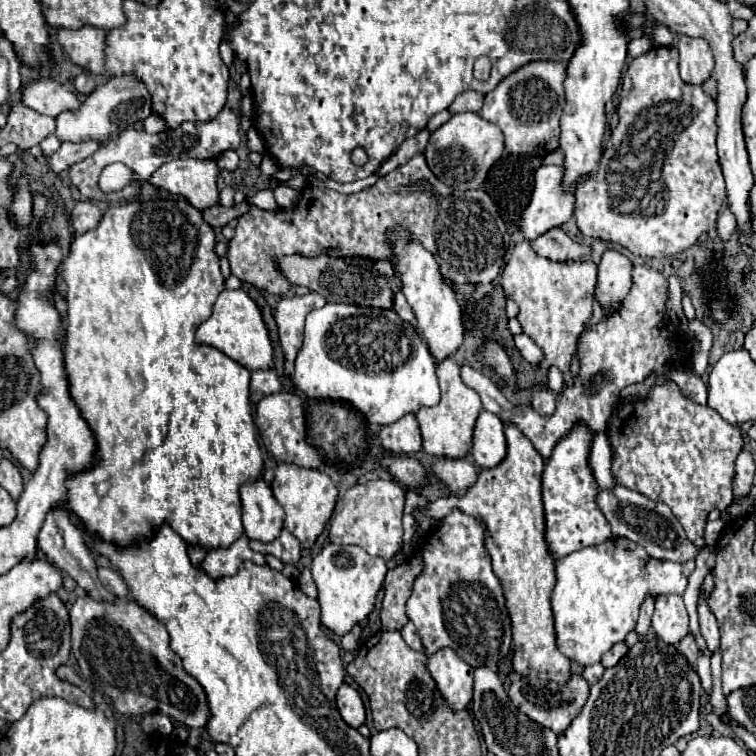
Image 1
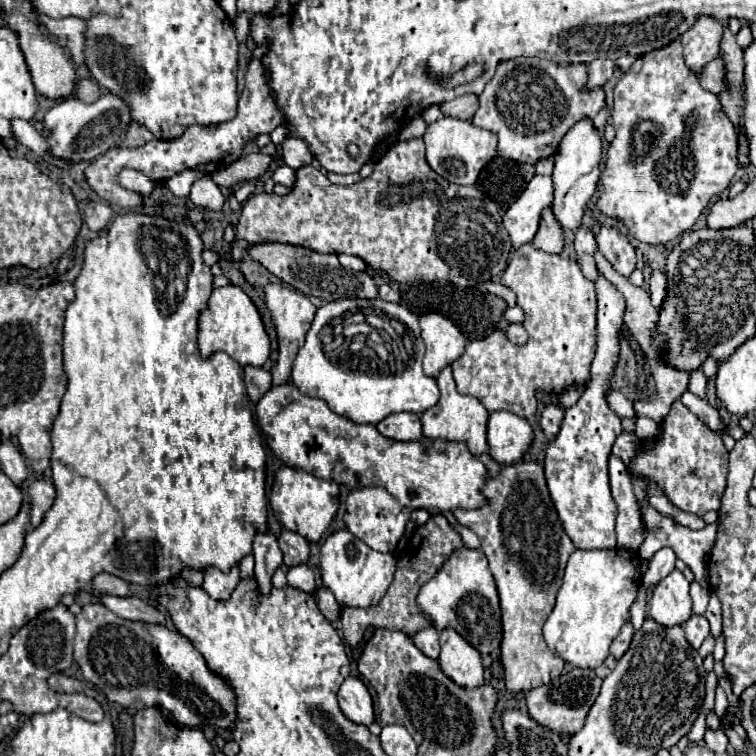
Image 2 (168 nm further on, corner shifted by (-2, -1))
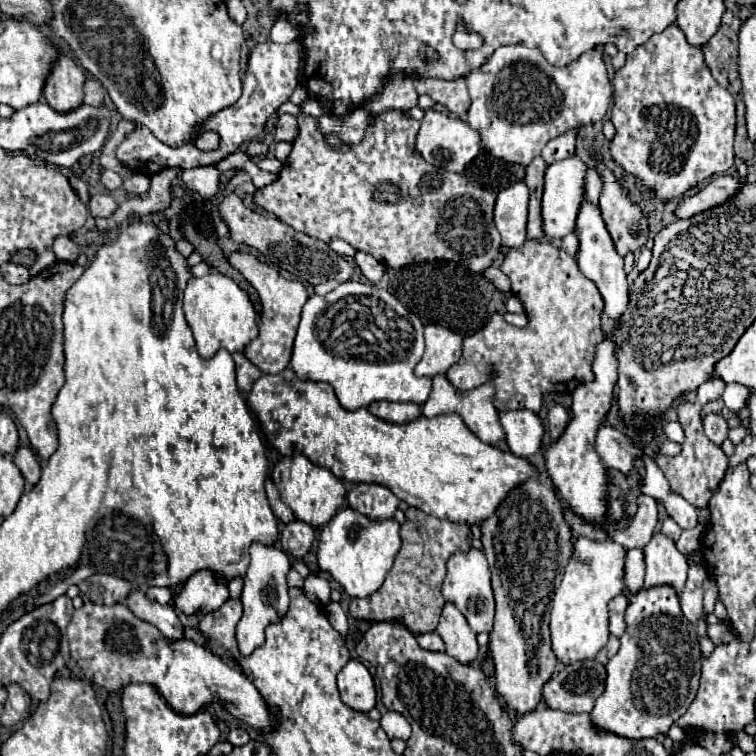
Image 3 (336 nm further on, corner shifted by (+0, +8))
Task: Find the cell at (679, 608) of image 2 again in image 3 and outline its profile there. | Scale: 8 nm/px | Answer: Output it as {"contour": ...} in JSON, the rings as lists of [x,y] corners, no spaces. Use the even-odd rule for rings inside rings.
{"contour":[[[654,533],[642,551],[646,561],[644,587],[656,587],[658,583],[674,583],[674,587],[682,591],[686,583],[688,563],[686,557],[676,549],[676,543],[664,533]]]}

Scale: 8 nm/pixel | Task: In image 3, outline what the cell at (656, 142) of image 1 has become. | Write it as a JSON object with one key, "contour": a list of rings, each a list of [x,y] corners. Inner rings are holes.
{"contour":[[[678,25],[666,27],[628,53],[626,65],[618,69],[612,79],[612,87],[610,121],[616,127],[616,137],[610,145],[612,159],[620,163],[626,173],[638,177],[642,185],[652,189],[660,199],[678,201],[688,189],[716,173],[726,173],[734,165],[732,143],[736,130],[736,102],[712,77],[704,63],[702,49],[690,45]]]}

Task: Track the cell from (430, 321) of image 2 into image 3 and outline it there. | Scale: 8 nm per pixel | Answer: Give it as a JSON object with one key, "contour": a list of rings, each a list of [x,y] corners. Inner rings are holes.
{"contour":[[[426,325],[426,351],[416,365],[416,377],[444,375],[462,355],[462,337],[440,325]]]}

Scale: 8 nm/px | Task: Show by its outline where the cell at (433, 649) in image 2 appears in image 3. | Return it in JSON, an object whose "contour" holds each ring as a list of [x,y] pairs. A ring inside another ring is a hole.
{"contour":[[[436,631],[430,633],[422,633],[418,635],[418,645],[426,651],[444,651],[444,641]]]}

